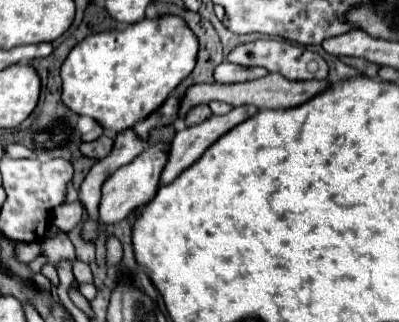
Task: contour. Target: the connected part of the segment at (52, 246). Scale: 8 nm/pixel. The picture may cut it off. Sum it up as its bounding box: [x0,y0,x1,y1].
[42,233,76,263]

